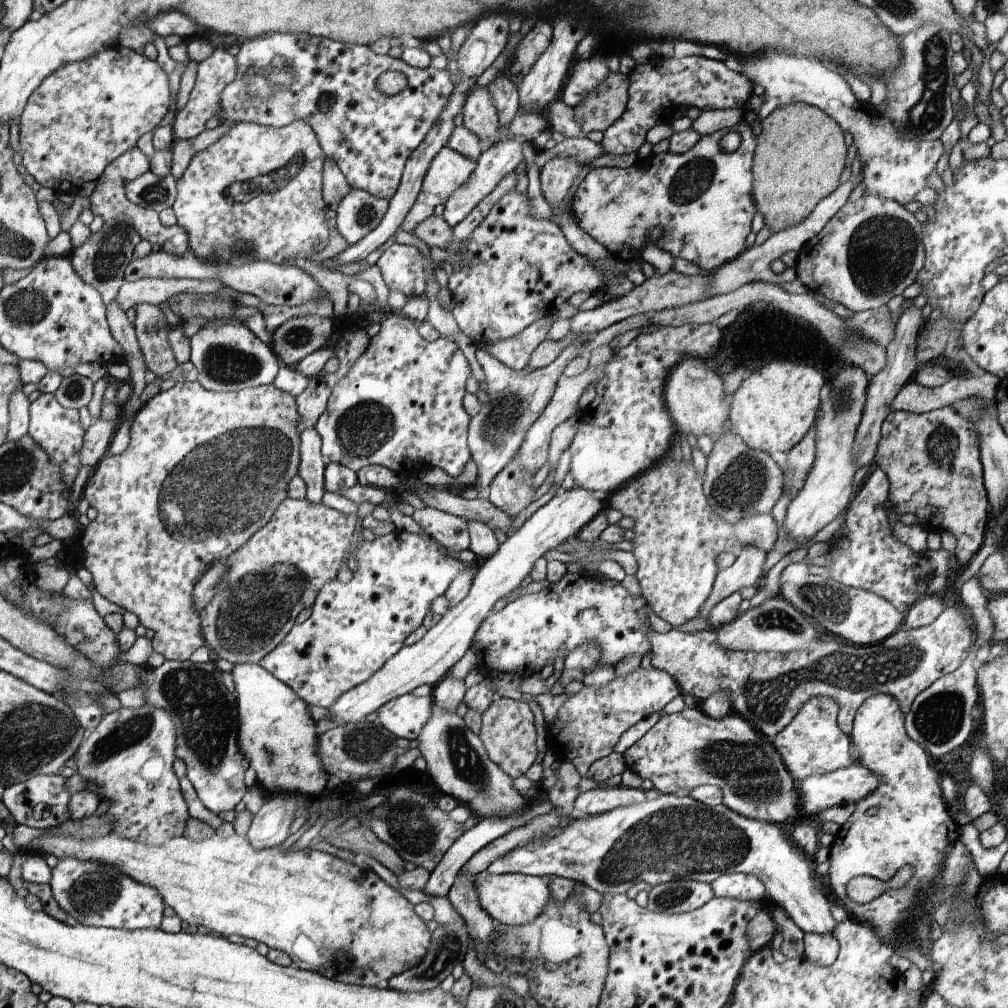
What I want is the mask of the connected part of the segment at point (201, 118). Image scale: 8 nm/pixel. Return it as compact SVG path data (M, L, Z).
M216 48L210 58L203 60L197 66L196 80L190 91L186 104L175 112L171 118L174 134L178 139L190 139L198 136L204 129L206 121L213 116L216 117L221 111L221 96L224 88L236 79L236 58L226 50Z

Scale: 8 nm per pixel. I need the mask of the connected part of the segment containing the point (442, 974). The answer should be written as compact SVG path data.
M432 897L434 909L434 920L440 924L439 928L432 933L432 944L429 946L429 951L420 964L414 965L412 968L400 973L400 976L394 976L394 980L390 980L388 988L394 990L406 991L429 991L435 989L439 984L452 974L452 968L456 964L462 963L464 955L469 949L468 934L464 929L463 921L458 917L458 914L452 909L452 904L447 897Z

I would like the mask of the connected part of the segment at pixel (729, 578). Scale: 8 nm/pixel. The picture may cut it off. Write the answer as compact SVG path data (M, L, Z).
M744 545L737 553L737 559L734 564L718 573L718 578L716 578L716 582L713 584L713 592L709 598L706 599L704 610L702 610L702 618L704 618L706 622L709 617L710 609L723 598L738 592L738 590L744 588L744 586L760 587L762 585L760 577L762 576L761 570L766 555L767 550L764 550L758 545Z

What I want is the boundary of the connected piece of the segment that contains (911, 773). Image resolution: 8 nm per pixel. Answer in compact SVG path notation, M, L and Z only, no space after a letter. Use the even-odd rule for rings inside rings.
M886 693L869 696L856 711L853 727L848 735L838 726L836 721L838 712L839 706L834 699L812 697L802 705L789 726L774 737L774 748L777 748L782 755L782 760L785 761L786 768L793 773L795 781L804 780L810 775L831 773L854 764L861 764L881 776L883 781L879 787L865 799L856 802L856 810L840 827L839 833L834 836L829 848L828 880L830 880L832 890L836 892L839 904L844 907L850 920L870 927L879 941L890 946L892 950L896 950L896 946L905 943L914 943L916 946L917 942L914 942L908 925L917 921L921 915L918 900L922 900L928 889L939 880L947 851L958 840L961 840L963 828L950 814L950 808L941 793L940 776L930 767L927 752L908 736L904 726L905 713L900 708L897 699ZM872 806L878 808L876 814L866 814L866 810ZM906 864L912 864L915 867L915 874L910 885L883 892L878 898L865 905L854 902L848 896L847 886L854 877L869 876L887 881Z

